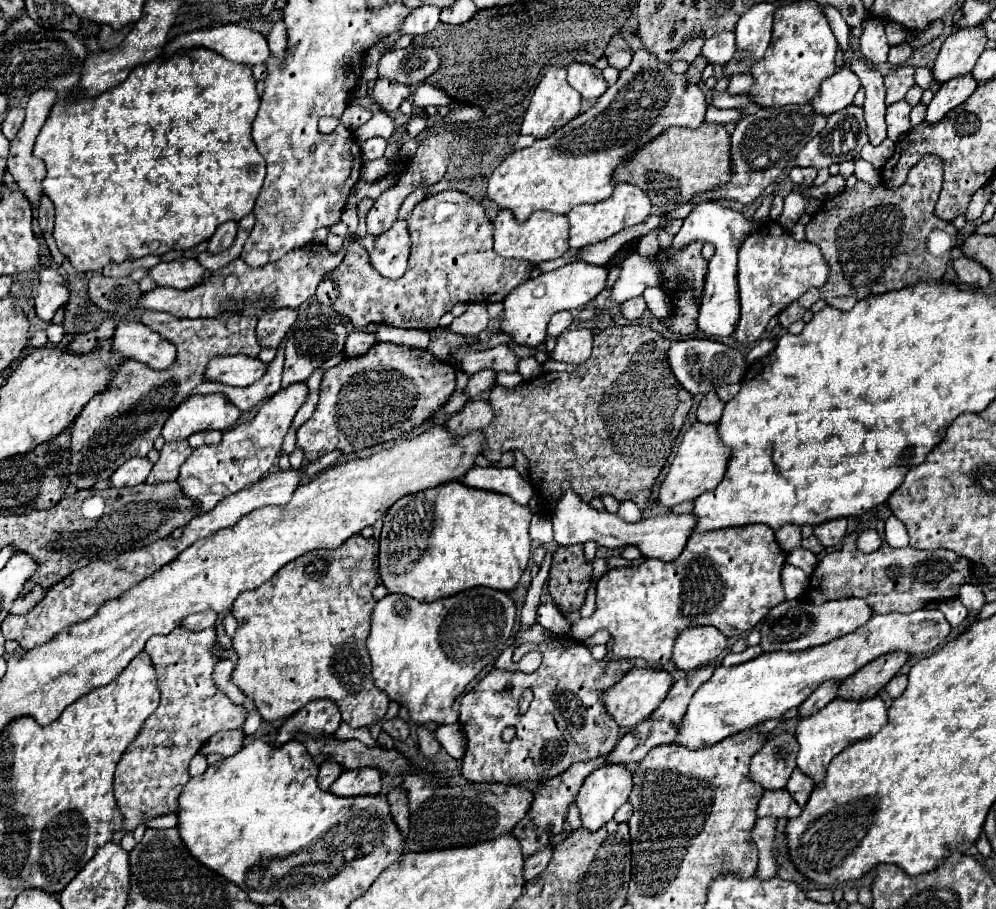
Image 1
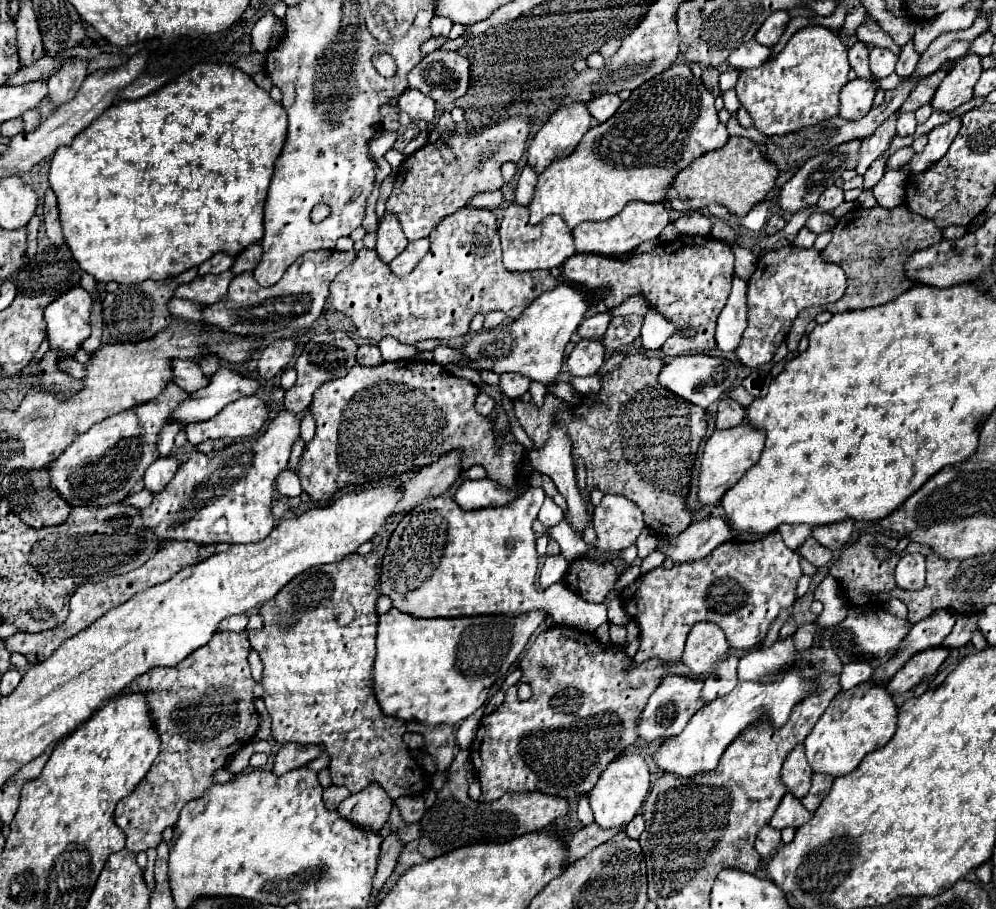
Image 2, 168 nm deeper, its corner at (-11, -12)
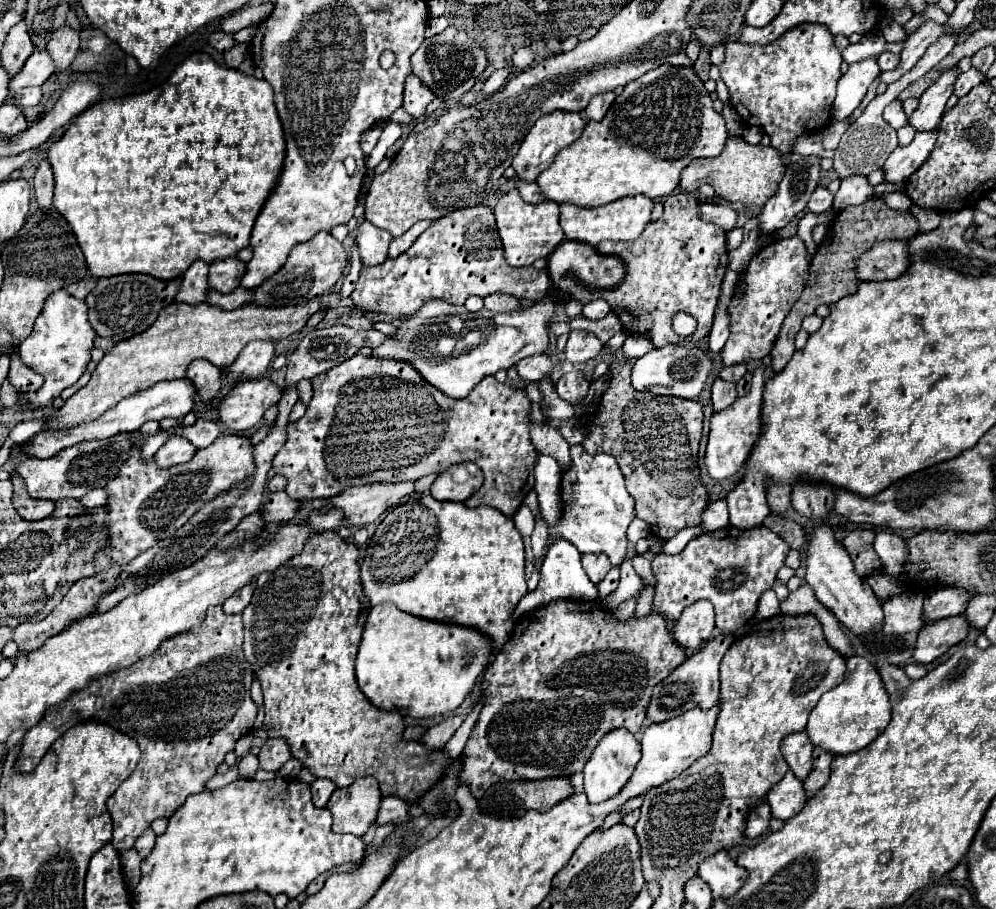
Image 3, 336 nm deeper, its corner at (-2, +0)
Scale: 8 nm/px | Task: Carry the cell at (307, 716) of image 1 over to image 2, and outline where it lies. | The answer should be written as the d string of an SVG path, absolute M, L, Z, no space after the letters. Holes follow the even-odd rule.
M285 744L275 756L273 772L275 776L283 776L289 770L301 768L307 762L315 760L323 750L319 746L299 746L299 744Z

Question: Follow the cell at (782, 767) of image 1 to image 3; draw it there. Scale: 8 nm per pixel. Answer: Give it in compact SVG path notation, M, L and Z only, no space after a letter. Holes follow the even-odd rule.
M798 732L798 734L790 734L782 740L782 756L788 762L790 770L794 772L794 776L798 780L804 780L808 776L808 772L812 770L812 744L810 740L806 740L806 732Z

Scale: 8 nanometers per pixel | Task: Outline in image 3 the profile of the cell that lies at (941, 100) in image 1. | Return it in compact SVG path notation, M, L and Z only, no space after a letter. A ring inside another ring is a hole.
M936 130L916 132L914 140L908 146L898 146L884 164L886 180L906 182L910 174L930 156L936 144Z

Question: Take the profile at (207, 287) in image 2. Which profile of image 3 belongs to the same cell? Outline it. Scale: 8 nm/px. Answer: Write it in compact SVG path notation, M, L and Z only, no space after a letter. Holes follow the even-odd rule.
M236 256L214 260L210 264L208 272L208 284L212 290L218 290L220 294L230 294L240 286L240 280L246 272L246 262L238 260Z

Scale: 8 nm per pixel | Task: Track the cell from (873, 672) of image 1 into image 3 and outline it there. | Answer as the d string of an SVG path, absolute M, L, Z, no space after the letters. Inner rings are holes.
M962 616L926 624L918 634L912 658L918 664L930 664L932 660L940 658L950 646L964 640L966 634L968 634L968 624L966 620L962 620Z

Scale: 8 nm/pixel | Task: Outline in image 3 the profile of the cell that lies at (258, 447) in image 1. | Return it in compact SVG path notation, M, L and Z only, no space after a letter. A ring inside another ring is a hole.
M220 434L208 448L196 450L190 462L170 468L158 468L152 460L140 460L142 440L130 450L130 460L120 468L118 476L106 486L108 498L108 548L96 556L96 572L112 564L128 564L144 550L158 544L158 540L174 534L182 528L204 504L216 496L234 490L242 484L250 484L254 468L254 444L248 436Z

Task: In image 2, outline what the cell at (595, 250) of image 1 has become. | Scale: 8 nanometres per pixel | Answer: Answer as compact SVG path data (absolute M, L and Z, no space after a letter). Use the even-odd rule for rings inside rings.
M695 210L695 212L687 212L683 214L679 220L673 222L675 228L681 232L681 234L689 234L689 236L707 236L707 232L711 230L711 220L707 214L703 214L701 210Z

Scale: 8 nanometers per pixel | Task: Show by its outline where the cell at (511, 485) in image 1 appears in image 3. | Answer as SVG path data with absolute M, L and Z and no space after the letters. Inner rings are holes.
M458 464L442 472L430 486L430 494L438 500L464 502L484 484L484 474L476 464Z

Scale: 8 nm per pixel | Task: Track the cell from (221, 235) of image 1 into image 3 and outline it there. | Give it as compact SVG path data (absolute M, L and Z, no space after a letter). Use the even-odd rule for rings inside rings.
M194 260L194 264L182 276L182 288L178 292L178 302L200 304L208 292L208 264L204 260Z

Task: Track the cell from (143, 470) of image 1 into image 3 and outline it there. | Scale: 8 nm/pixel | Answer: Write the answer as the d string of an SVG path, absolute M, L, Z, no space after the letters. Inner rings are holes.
M170 436L164 446L160 446L160 450L154 454L154 464L158 464L160 468L170 468L174 464L190 460L194 452L194 444L190 444L184 436Z

